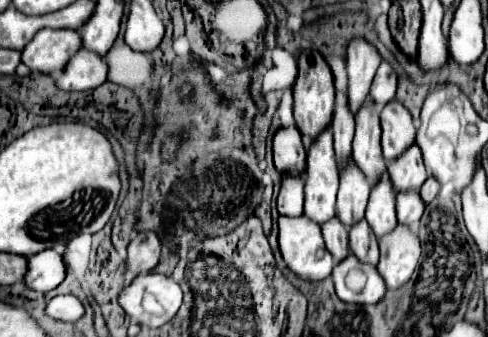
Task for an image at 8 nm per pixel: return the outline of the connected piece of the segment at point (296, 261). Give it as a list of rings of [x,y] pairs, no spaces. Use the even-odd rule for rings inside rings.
[[[304,214],[296,218],[280,216],[278,226],[280,252],[292,272],[304,280],[322,280],[330,276],[334,260],[324,248],[320,226],[314,220],[308,220]]]

